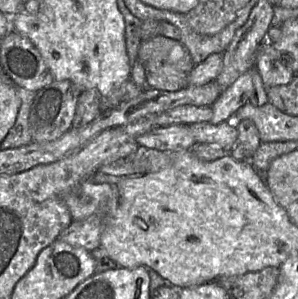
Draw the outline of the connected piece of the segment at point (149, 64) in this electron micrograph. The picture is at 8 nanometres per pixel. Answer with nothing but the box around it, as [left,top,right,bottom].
[138,35,195,92]

